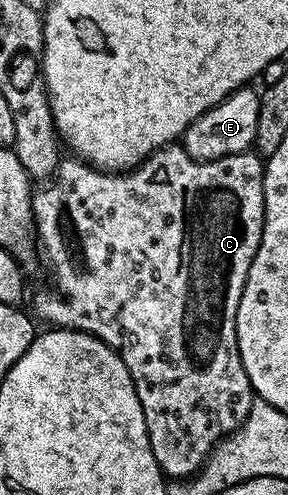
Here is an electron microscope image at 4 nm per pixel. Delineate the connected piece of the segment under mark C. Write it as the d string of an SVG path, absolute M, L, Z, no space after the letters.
M172 143L165 146L164 149L158 149L156 153L146 157L134 169L122 172L112 173L96 169L94 165L87 164L86 161L78 159L60 160L58 169L53 174L53 180L43 190L36 192L31 198L31 206L35 212L35 236L38 244L43 244L43 253L47 256L47 261L51 264L51 273L55 276L55 285L59 289L55 289L52 293L39 293L35 297L35 313L34 316L40 322L44 321L44 326L54 327L56 329L76 329L82 333L93 335L114 351L117 356L125 363L125 367L129 367L129 375L135 384L137 391L137 399L141 399L141 407L145 411L145 427L149 431L149 443L153 447L153 459L157 459L157 463L161 467L161 471L168 478L171 479L186 479L195 476L196 473L202 469L207 462L207 457L215 450L215 446L223 440L224 437L234 433L235 430L240 429L245 423L245 419L249 415L253 404L253 390L249 383L249 375L245 375L245 367L239 358L239 348L237 347L237 307L241 303L241 291L245 287L245 279L249 275L249 267L253 263L253 255L257 255L257 247L261 243L261 235L263 234L263 167L265 164L264 158L258 152L248 151L245 153L234 153L233 155L225 155L221 159L213 159L212 161L194 161L189 154L187 154L182 147L182 144Z

